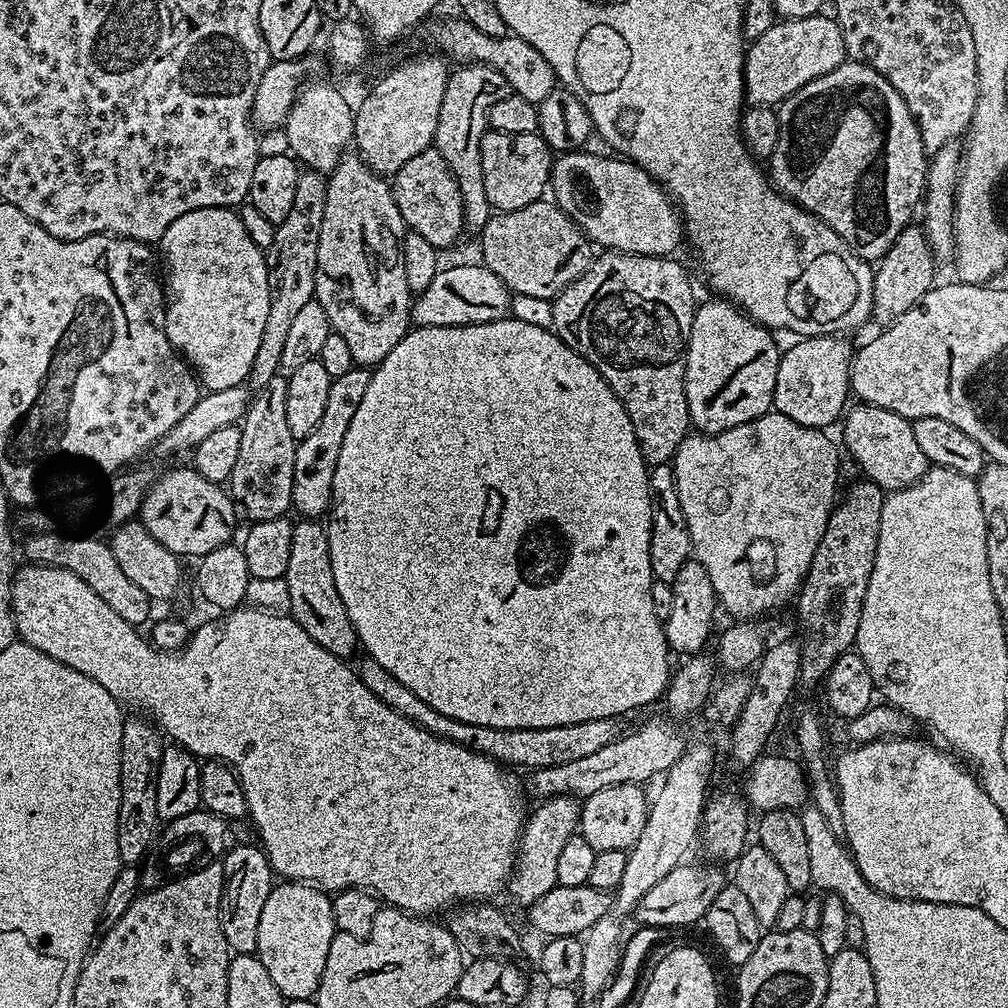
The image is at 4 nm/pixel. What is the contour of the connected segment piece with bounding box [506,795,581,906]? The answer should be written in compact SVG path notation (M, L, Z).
M552 796L539 805L540 809L533 816L531 813L527 817L524 831L520 833L512 875L506 885L507 895L512 895L518 903L530 906L557 887L558 857L566 847L566 842L570 842L570 838L577 835L580 806L581 801L575 796Z

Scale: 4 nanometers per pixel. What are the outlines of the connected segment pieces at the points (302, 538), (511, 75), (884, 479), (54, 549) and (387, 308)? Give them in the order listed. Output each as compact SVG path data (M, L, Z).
M304 518L293 525L290 559L284 581L287 582L287 611L292 619L298 622L298 626L302 626L302 630L306 630L306 634L310 634L310 638L314 638L314 642L318 642L318 646L330 650L330 654L341 658L352 658L352 655L355 657L358 652L358 641L354 630L354 622L350 622L350 614L346 614L346 606L342 606L342 598L338 594L338 588L334 581L333 566L330 563L327 529L319 521Z
M455 19L438 25L432 32L432 40L441 48L437 48L441 53L449 57L452 55L457 65L485 64L498 70L498 74L506 78L513 93L521 95L535 105L539 105L540 100L546 98L546 94L550 94L553 88L557 87L558 81L552 73L552 68L546 62L546 58L542 58L542 54L538 54L538 50L530 46L530 42L511 34L502 38L490 38L482 34L482 30L474 30L474 26L468 20Z
M856 402L847 409L843 424L844 444L848 447L853 462L864 471L861 473L867 479L875 482L885 493L891 494L917 484L928 471L930 465L926 454L922 454L914 439L912 421L894 414L894 410L882 410L882 406Z
M55 530L47 534L29 535L29 540L24 544L25 561L70 570L70 574L82 578L82 582L86 582L86 586L90 586L90 590L94 590L94 594L98 594L98 598L102 598L102 602L106 602L106 606L110 606L114 614L126 618L126 622L133 626L141 626L140 624L144 623L147 625L154 602L148 597L146 590L141 590L135 582L130 582L130 578L126 578L125 572L114 559L111 543L104 541L103 544L100 538L93 538L88 534L72 535L76 536L59 536Z
M346 154L335 172L327 177L326 214L322 214L322 234L318 234L318 270L315 299L326 310L332 331L346 341L356 366L375 366L402 342L410 330L414 293L406 282L406 266L400 245L406 225L392 196L389 181L377 176L359 155Z

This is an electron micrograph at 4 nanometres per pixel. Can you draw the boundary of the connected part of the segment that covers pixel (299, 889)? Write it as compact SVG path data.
M280 882L273 887L266 906L262 906L255 955L266 966L285 1001L315 997L322 970L326 970L326 954L330 954L330 942L336 933L332 902L324 889L303 882Z

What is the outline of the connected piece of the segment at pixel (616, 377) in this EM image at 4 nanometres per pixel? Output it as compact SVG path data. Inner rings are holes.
M605 251L593 259L588 267L570 286L566 286L552 300L552 328L566 346L570 346L582 358L586 358L602 374L602 378L614 390L614 394L622 402L626 414L630 414L630 422L634 426L634 434L638 438L638 446L642 450L644 463L649 466L669 463L675 457L678 446L690 434L688 407L686 406L686 390L684 389L684 371L686 370L686 354L688 353L688 339L692 333L694 314L698 307L698 300L692 297L692 280L688 272L676 261L676 258L666 256L637 256L634 252Z

